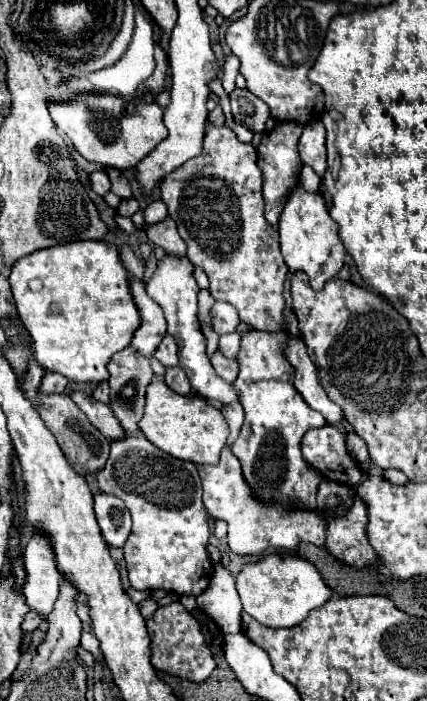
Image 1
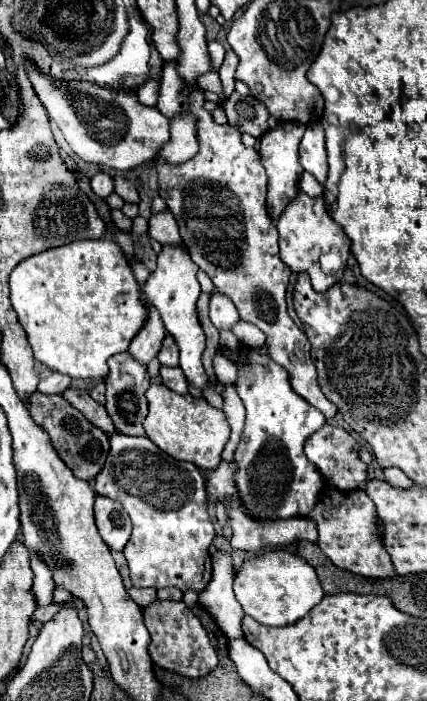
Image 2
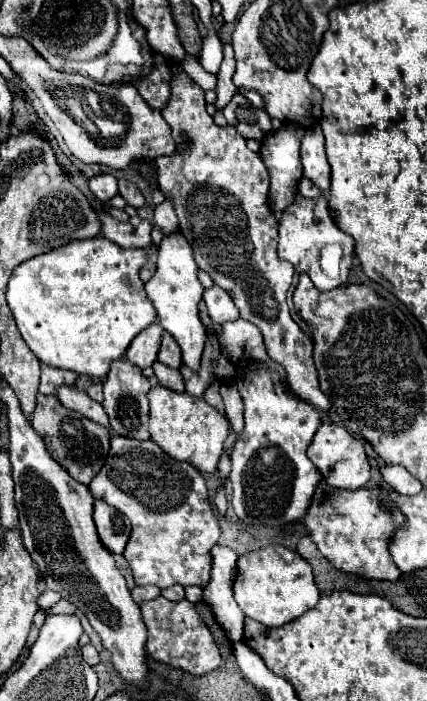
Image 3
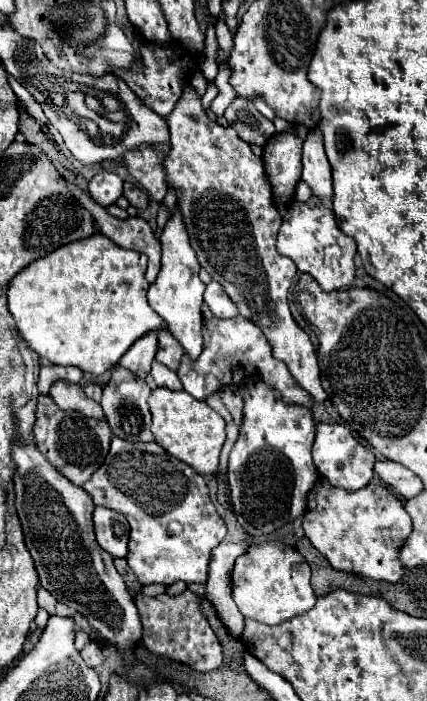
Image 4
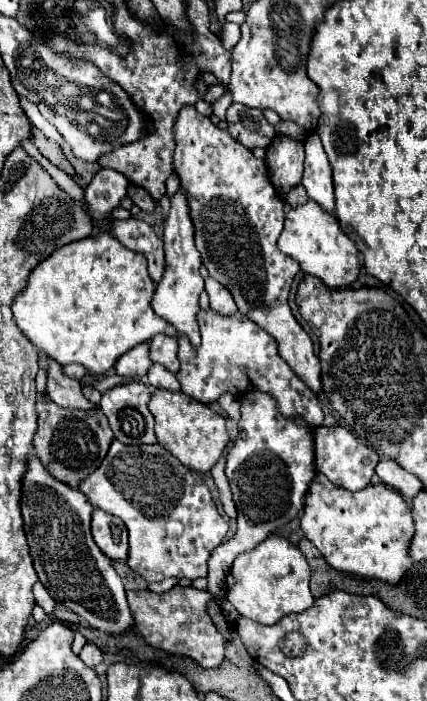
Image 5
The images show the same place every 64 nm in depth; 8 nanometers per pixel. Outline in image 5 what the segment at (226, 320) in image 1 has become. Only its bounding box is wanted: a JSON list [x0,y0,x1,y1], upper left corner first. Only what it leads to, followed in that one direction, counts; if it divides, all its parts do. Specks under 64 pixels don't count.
[206,278,238,316]

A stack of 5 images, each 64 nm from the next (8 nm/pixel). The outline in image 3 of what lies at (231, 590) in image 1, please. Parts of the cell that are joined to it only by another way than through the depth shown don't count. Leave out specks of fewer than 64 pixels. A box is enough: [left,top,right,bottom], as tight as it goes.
[204,546,244,642]

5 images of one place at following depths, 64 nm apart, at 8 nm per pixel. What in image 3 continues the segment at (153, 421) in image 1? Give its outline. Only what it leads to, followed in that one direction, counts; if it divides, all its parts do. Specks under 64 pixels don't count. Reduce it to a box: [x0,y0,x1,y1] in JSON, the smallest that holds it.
[148,386,228,474]

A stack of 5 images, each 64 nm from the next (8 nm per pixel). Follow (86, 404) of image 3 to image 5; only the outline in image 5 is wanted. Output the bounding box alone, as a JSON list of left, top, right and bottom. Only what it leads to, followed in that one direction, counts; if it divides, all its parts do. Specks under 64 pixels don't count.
[48,358,94,410]

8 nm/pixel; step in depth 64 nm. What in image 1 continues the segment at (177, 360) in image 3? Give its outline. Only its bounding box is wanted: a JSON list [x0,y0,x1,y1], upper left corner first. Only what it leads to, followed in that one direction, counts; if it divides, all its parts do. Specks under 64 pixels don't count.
[154,336,178,366]

